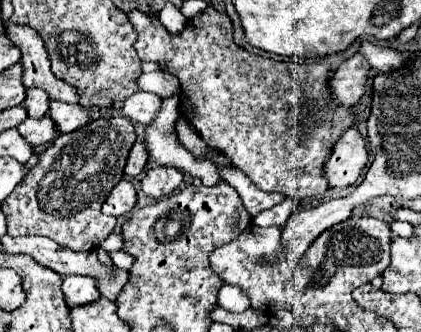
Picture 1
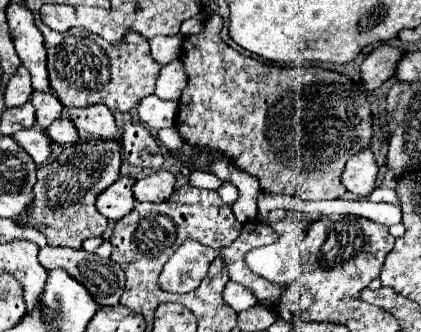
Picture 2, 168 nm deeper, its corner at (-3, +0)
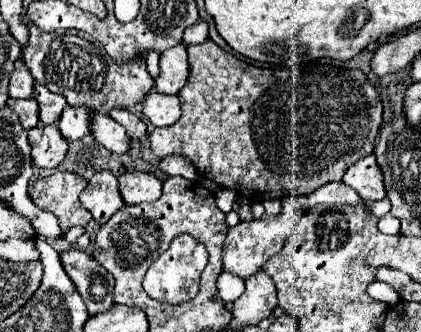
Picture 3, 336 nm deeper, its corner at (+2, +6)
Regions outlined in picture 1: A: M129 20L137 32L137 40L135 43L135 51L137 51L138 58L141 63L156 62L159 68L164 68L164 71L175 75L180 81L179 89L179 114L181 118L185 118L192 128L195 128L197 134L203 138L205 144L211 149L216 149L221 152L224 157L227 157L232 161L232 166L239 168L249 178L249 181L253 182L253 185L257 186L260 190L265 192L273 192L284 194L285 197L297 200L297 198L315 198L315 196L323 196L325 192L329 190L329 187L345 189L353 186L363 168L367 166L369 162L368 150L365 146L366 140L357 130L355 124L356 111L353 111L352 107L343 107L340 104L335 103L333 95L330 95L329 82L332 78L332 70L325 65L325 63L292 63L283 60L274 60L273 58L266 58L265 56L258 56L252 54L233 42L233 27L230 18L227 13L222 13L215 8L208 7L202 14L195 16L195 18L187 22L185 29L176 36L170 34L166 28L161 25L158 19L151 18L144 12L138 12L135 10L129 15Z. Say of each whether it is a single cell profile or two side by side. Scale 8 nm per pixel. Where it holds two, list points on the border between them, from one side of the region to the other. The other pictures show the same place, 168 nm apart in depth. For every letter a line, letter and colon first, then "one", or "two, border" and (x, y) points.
A: two, border (353, 126), (335, 142), (324, 163), (323, 175), (330, 186)

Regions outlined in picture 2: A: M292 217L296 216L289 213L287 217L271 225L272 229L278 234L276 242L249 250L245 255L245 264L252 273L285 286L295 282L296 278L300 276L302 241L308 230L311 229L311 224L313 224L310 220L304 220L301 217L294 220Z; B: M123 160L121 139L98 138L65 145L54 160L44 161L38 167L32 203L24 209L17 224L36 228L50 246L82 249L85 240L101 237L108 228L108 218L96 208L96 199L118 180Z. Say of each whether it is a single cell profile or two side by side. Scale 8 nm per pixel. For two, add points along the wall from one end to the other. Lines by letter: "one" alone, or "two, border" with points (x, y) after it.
A: one
B: one

